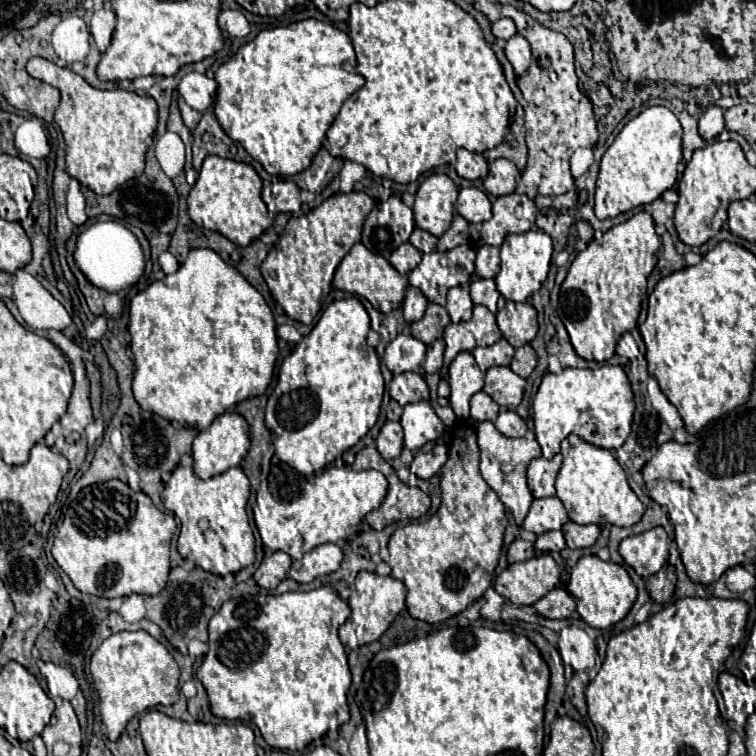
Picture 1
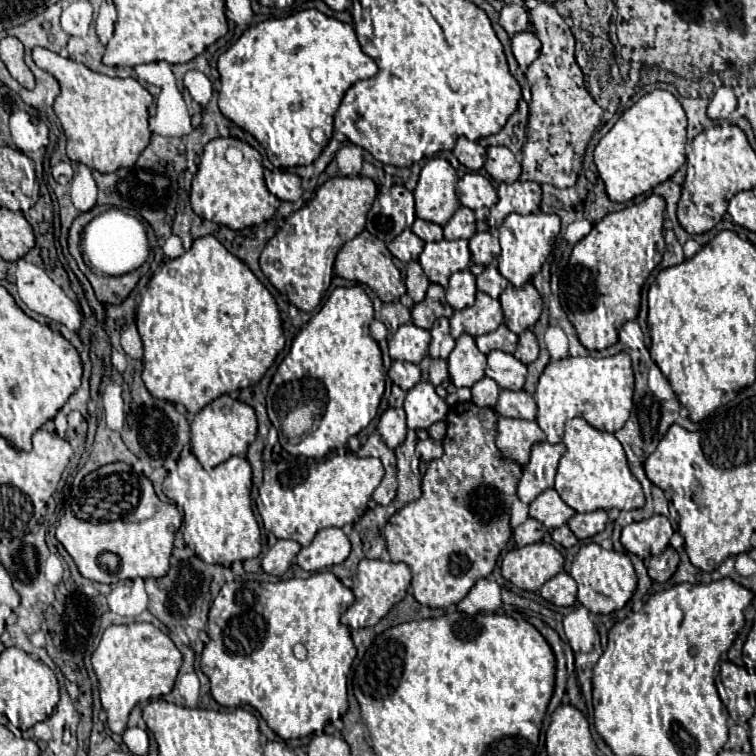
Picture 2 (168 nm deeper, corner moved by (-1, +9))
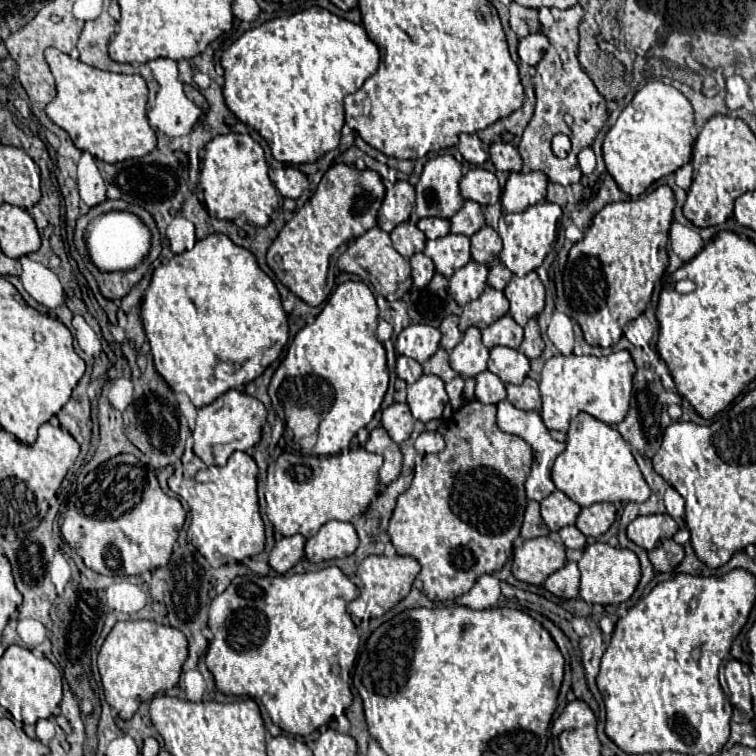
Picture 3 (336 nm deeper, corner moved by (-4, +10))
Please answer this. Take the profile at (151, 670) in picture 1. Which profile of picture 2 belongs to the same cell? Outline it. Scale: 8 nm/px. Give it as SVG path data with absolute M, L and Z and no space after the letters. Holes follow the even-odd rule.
M146 622L108 626L102 634L98 648L92 654L92 668L98 676L100 700L102 708L108 714L110 730L122 734L128 722L128 714L138 702L170 694L180 666L182 654L178 652L174 642L156 626Z

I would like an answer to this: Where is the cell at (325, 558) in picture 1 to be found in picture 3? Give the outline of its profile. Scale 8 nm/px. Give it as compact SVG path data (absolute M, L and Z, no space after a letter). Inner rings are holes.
M327 521L317 535L307 539L305 555L309 561L319 563L327 559L347 557L359 545L357 531L351 523L345 521Z

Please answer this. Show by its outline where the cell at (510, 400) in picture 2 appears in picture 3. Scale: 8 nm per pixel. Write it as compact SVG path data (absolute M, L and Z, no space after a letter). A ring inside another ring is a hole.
M525 377L521 385L507 385L507 399L517 405L517 409L539 411L541 409L541 395L539 383L531 377Z

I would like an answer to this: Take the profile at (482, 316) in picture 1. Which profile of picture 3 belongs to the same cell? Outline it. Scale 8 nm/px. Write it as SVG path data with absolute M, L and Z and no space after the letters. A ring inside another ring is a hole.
M487 287L479 299L463 305L463 313L459 317L459 329L465 331L471 325L485 329L505 313L509 313L509 301L503 295L503 291Z

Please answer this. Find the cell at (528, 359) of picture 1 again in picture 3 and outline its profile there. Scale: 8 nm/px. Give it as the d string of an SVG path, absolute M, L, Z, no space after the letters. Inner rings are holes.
M529 319L525 325L525 339L519 347L519 351L527 357L527 359L535 359L543 353L543 341L541 341L541 333L539 333L539 325L535 319Z

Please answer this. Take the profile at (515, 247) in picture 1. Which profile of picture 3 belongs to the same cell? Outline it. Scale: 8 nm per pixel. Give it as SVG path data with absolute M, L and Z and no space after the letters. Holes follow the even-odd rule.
M549 201L537 203L527 207L521 213L503 213L499 219L499 227L497 233L503 239L503 249L499 253L499 259L507 265L507 269L515 275L525 275L533 269L537 269L545 255L551 251L551 241L555 241L557 237L557 223L561 219L561 207Z

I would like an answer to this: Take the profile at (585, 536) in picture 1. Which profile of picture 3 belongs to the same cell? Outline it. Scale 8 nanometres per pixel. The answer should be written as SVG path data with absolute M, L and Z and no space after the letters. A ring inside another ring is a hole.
M595 503L595 505L583 507L575 525L583 535L599 537L615 521L615 511L617 509L615 509L613 503Z

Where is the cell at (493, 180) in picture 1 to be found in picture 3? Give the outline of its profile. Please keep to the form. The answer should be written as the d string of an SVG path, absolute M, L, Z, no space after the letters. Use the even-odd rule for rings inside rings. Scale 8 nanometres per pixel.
M493 143L489 149L491 161L499 171L521 171L521 155L517 151L517 147L509 145L509 143Z

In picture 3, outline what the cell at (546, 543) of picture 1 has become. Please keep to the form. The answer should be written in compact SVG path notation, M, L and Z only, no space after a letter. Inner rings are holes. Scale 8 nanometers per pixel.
M569 525L569 527L561 529L559 537L561 537L561 541L567 549L583 549L585 543L587 543L587 537L575 525Z

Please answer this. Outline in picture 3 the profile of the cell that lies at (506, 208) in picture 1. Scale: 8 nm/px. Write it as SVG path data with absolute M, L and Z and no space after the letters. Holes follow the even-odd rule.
M541 171L511 173L501 197L503 209L507 213L519 213L525 211L529 205L541 203L545 199L547 183L547 175Z

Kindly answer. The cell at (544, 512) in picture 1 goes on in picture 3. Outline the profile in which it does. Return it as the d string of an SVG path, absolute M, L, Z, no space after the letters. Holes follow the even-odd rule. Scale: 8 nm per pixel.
M553 491L547 499L541 501L541 517L551 531L559 531L577 521L581 507L571 501L565 493Z

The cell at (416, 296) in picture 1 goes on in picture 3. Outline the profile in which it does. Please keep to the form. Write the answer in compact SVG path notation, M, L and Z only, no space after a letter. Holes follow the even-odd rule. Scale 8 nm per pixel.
M415 253L411 257L411 267L413 267L413 283L419 289L425 287L431 281L433 273L435 273L433 261L427 255L423 255L423 253Z

